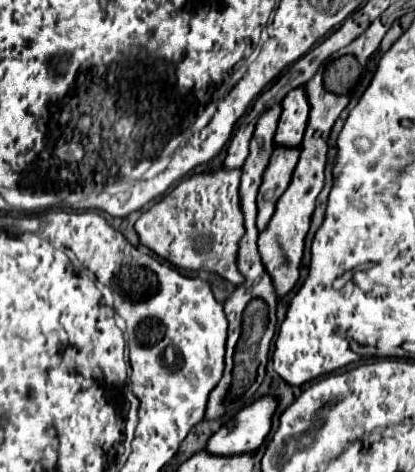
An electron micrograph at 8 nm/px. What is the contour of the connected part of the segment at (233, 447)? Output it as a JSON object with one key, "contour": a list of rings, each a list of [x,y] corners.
{"contour":[[[265,394],[241,408],[229,418],[207,442],[207,452],[231,456],[257,450],[271,432],[271,418],[279,406],[279,398]]]}

